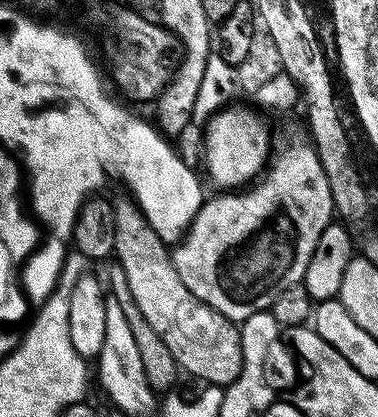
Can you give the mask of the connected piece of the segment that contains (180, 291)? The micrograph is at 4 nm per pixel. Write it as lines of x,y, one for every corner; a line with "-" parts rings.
129,197
120,198
113,203
113,208
115,210
115,250
114,256
115,259
118,258
122,270
124,272
124,276
126,278
126,284
128,286
128,290
131,294
129,296
131,301
136,305
136,308
142,314
146,323
150,326
152,330
159,337
163,338
163,341
166,342
166,346
169,347
170,352
173,354
175,358
175,362
177,367
184,373
184,371
188,372
190,375
204,381
202,383
213,386
213,387
228,387
233,384
234,381
240,377
241,368
243,364
243,356
241,354
241,334
239,330
239,325
230,319
226,319
224,315
218,314
216,310
214,310
210,306
206,306
205,303
202,303
200,299
195,298
194,294
191,294
189,288
186,286
184,282
182,282
182,278
179,278
178,272
173,265
171,251
169,247
164,242
163,239
159,236
159,234
151,227
148,220
145,218
143,212
139,207
137,207
134,200
130,199

